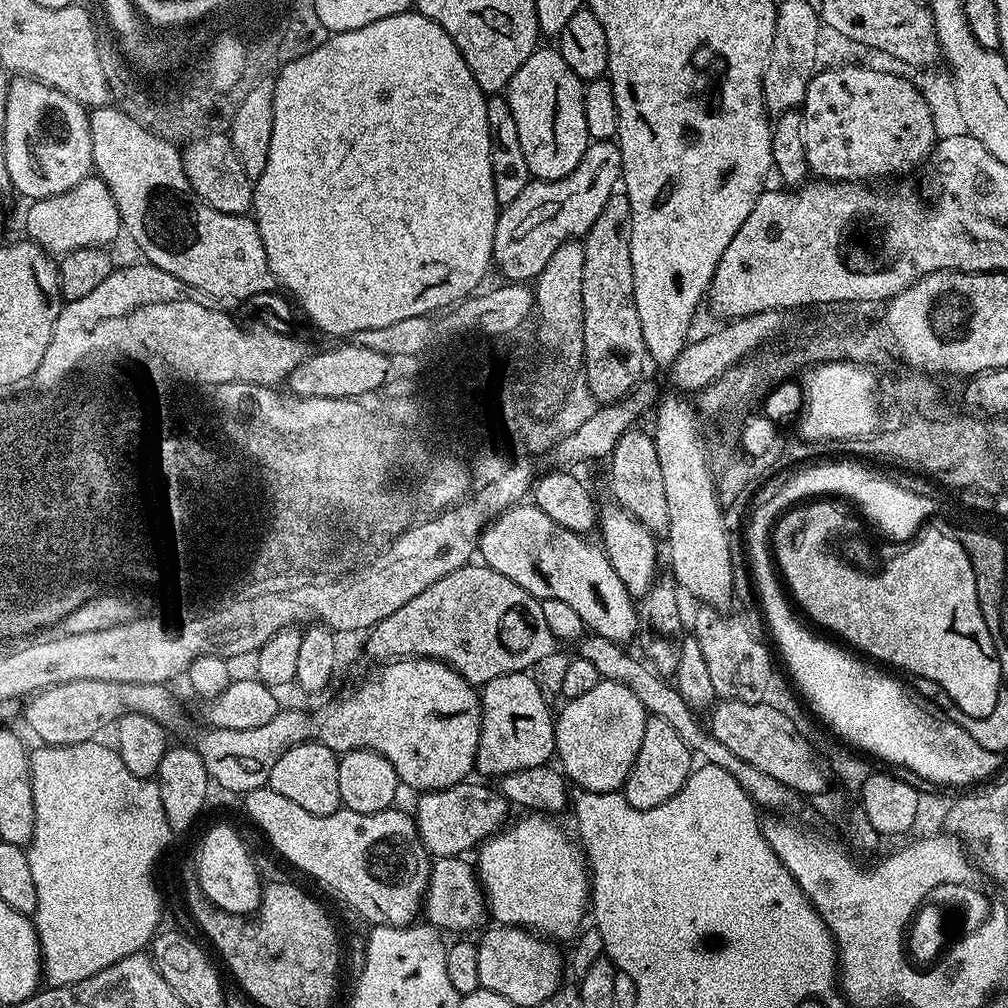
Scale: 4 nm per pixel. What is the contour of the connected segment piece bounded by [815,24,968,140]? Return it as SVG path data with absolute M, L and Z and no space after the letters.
M822 24L818 32L817 43L817 65L827 67L839 67L840 64L864 64L867 68L876 69L883 73L894 74L895 77L906 78L916 89L920 91L926 104L930 108L931 118L934 121L935 134L937 139L956 138L968 134L965 119L960 111L958 99L956 97L955 85L951 73L944 68L932 65L930 67L920 67L905 62L902 58L896 58L892 54L878 50L876 47L866 46L865 43L854 42L852 38L846 37L838 30L831 29L830 26Z

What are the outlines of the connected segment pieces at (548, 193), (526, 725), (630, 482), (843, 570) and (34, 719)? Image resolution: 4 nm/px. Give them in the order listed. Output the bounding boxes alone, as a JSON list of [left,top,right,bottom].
[[492,140,624,282],[475,672,556,778],[608,427,670,534],[770,502,1000,719],[22,678,180,746]]

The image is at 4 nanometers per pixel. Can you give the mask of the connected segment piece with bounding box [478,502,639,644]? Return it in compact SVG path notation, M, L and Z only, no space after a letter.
M517 502L501 512L495 520L480 534L478 556L487 567L498 574L510 578L522 590L526 590L539 601L556 599L570 605L582 620L583 625L591 632L610 641L626 644L635 637L639 625L639 611L633 596L626 590L621 578L610 565L603 547L597 543L590 544L579 533L558 524L550 516L542 512L532 502Z

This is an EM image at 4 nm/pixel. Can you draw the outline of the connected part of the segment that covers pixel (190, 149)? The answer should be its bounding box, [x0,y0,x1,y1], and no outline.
[182,130,254,216]

